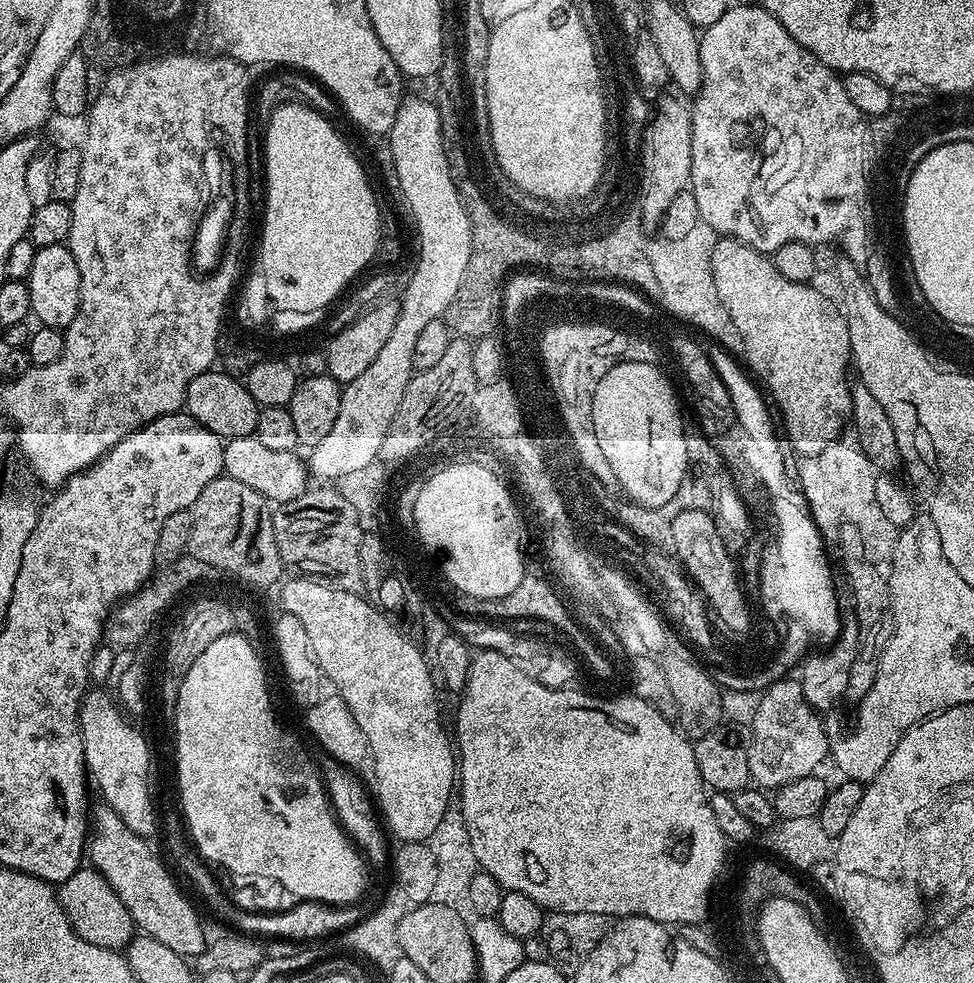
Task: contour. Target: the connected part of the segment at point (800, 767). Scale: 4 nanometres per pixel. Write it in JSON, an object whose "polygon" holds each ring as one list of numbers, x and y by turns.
{"polygon":[[774,682,766,686,765,692,742,693,732,689,732,695,726,697,728,713,731,716,749,717,753,723,755,744,751,744,750,780,753,785,764,790,775,790,790,782,798,782,798,778,806,778,817,771,816,768,830,756,830,732,824,729,821,713,810,707,802,694,802,687,795,684,779,684]]}

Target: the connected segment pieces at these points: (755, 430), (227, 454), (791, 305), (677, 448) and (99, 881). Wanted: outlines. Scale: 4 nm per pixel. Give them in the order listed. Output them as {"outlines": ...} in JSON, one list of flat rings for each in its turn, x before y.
{"outlines":[[[714,340,704,344,707,357,710,358,712,364,716,365,718,378,722,379,726,390,729,391,731,406,734,410,736,426,731,428,728,440,732,440,732,452,736,452,736,456,740,456,740,464,748,464,748,472,752,472,752,480,756,480,756,484,761,484,764,489,769,491,772,484,768,484,768,480,764,480,764,472,760,472,760,468,781,468,785,451,780,450,778,438,772,430,767,401,764,402,754,388,755,383,750,378,750,381,748,380,741,368,736,365,735,360,723,348,721,343]],[[255,434,234,436,224,446,223,475,234,478,234,482,243,482,250,486,250,490,258,490,258,494,262,494,265,500,279,506,309,491,310,469,298,457,296,452,268,449,263,442,258,442]],[[731,238,717,241,712,273,718,298,739,332,739,343,744,343,744,356,756,371,755,379,772,391,771,403,776,403,784,415,784,428,792,443,791,451,812,454,835,440,845,431,852,415,852,384,848,380,852,347,843,311,837,305,835,308,818,289,812,288,816,286,811,283,795,284,790,282,790,278,782,278,765,253]],[[631,358,617,363,602,382,598,382,592,417,594,418,594,434,598,434,598,443,602,446,602,454,609,460,610,470,614,472,619,484,619,491,625,492,636,504,648,510,655,510,666,505,674,497,681,485,682,476,686,472,686,445,683,438,683,422,676,405,676,396,668,385,668,380,648,360,636,361]],[[81,866,66,882,58,885,60,905,66,918,72,923,72,929,86,942,94,946,102,946,113,950,127,949,128,943,137,935,138,929,130,910,114,894,110,882,106,882,103,874,91,866]]]}

